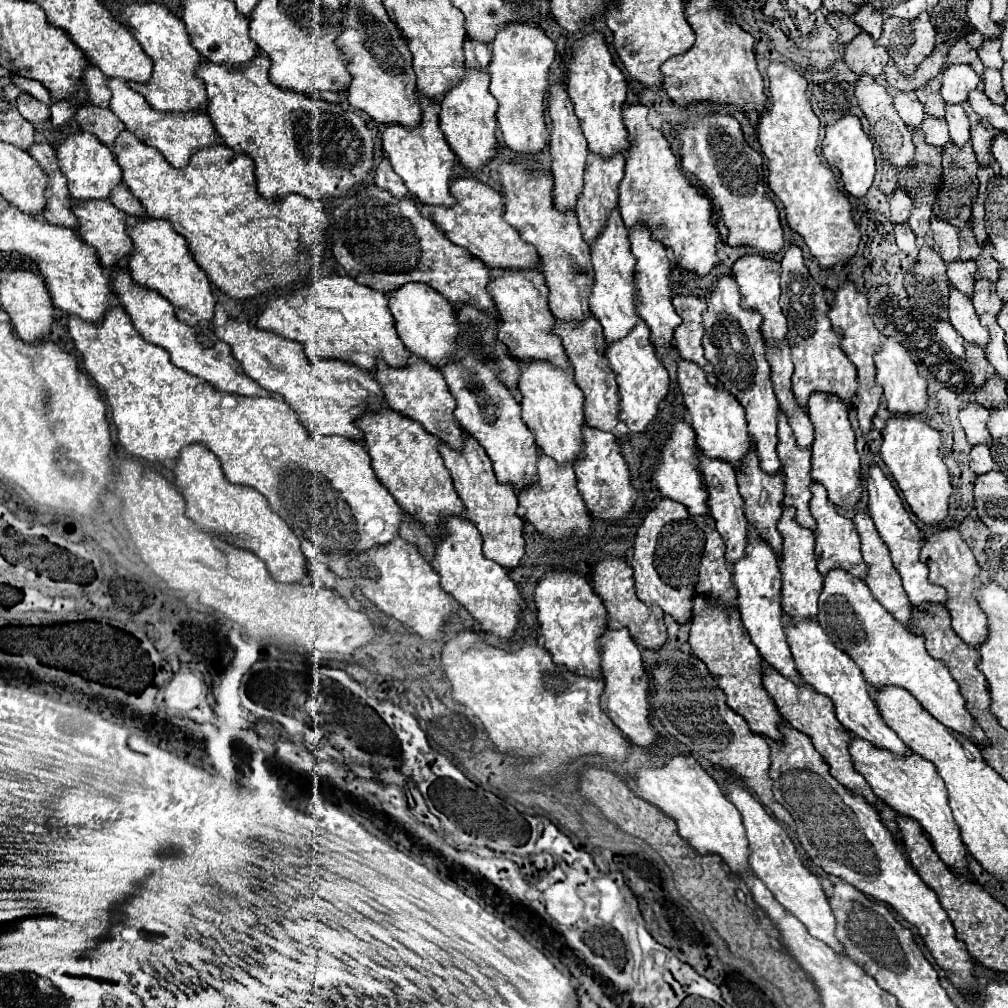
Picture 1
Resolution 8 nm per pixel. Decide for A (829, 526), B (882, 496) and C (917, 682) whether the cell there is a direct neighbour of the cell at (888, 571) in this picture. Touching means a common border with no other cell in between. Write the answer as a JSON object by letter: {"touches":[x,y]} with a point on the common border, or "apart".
{"A":{"touches":[860,548]},"B":{"touches":[890,558]},"C":{"touches":[881,604]}}

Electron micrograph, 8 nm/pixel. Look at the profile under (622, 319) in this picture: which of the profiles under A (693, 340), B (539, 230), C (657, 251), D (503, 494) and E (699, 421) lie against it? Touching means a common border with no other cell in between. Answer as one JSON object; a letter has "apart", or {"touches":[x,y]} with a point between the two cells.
{"A":"apart","B":{"touches":[592,279]},"C":{"touches":[633,272]},"D":"apart","E":"apart"}

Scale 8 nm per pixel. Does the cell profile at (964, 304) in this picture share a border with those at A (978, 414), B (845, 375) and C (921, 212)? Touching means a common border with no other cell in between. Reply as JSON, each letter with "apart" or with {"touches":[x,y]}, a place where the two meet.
{"A":"apart","B":"apart","C":"apart"}

